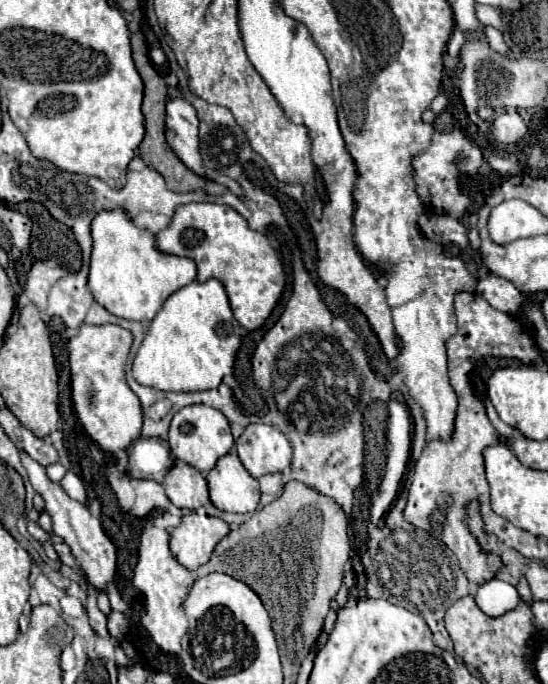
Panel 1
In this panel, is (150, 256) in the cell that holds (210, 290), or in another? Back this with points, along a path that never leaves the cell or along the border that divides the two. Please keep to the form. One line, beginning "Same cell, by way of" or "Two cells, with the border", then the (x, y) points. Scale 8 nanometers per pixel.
Two cells, with the border (150, 323), (162, 309), (163, 303), (173, 293), (196, 280)

